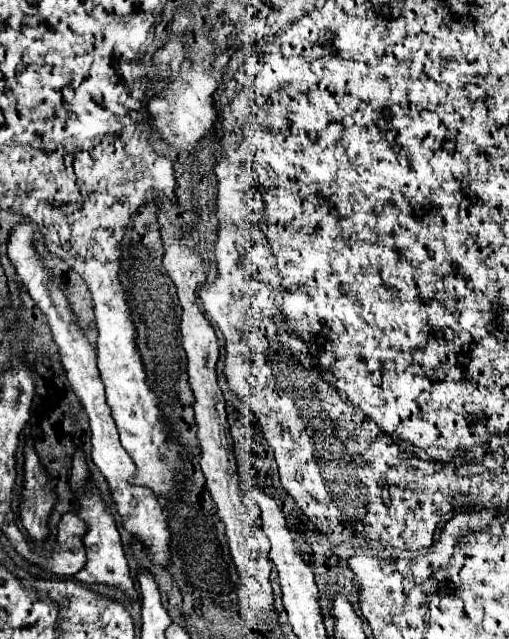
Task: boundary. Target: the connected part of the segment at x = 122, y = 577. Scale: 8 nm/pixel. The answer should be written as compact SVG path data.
M96 489L92 493L86 493L80 499L78 515L88 525L88 533L84 537L84 547L86 547L88 561L86 561L84 571L76 573L76 579L80 583L88 583L88 585L92 585L92 583L110 585L110 587L118 589L120 593L124 593L130 601L136 601L138 593L134 589L134 581L132 581L132 575L130 575L130 569L128 569L128 563L126 563L126 557L124 557L124 549L122 549L122 543L120 543L120 533L118 533L118 529L114 525L114 519L110 517L110 513L106 513L106 505L102 503Z

